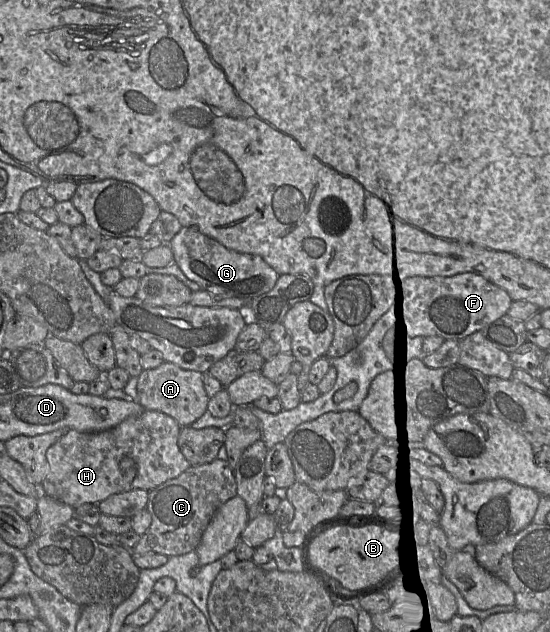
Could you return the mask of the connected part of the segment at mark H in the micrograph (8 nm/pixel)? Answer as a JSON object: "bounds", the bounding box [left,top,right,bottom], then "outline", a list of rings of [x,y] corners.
{"bounds":[41,410,191,508],"outline":[[[144,410],[117,426],[99,432],[80,432],[68,429],[46,452],[49,472],[41,484],[41,494],[55,498],[74,508],[84,503],[98,504],[113,494],[142,489],[150,491],[164,482],[178,477],[191,464],[178,447],[181,426],[170,416]]]}

